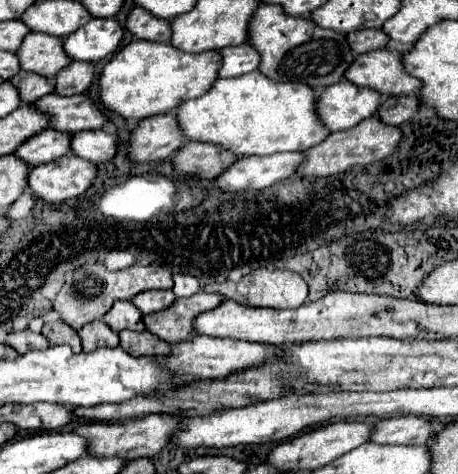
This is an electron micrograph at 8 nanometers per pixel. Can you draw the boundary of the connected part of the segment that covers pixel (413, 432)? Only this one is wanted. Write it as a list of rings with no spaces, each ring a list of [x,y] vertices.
[[[394,416],[374,424],[370,440],[374,444],[416,444],[426,446],[434,430],[428,420],[418,416]]]

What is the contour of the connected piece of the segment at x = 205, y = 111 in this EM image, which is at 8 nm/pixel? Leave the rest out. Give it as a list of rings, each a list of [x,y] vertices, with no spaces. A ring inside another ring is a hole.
[[[258,70],[238,78],[218,78],[200,98],[176,106],[178,126],[186,140],[208,142],[236,156],[268,156],[276,152],[306,150],[328,136],[314,112],[316,92],[302,84],[266,80]]]

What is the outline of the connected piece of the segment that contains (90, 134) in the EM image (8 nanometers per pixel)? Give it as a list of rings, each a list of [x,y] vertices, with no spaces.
[[[80,130],[70,136],[70,150],[92,164],[100,164],[116,154],[116,136],[104,130]]]

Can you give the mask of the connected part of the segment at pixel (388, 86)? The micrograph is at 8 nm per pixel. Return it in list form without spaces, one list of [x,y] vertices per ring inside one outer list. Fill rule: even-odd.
[[[374,50],[360,54],[346,70],[344,78],[356,86],[372,88],[382,96],[416,96],[420,84],[402,70],[402,52]],[[398,80],[398,82],[392,82]]]

